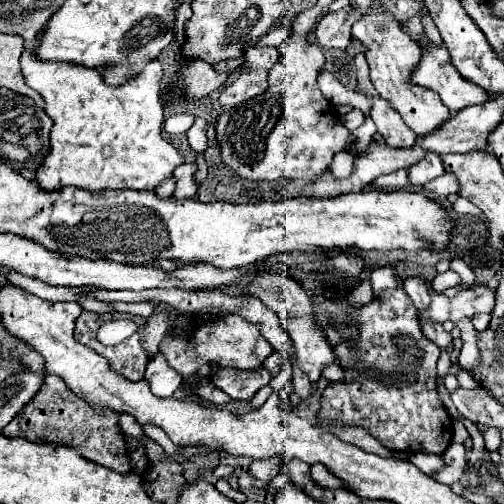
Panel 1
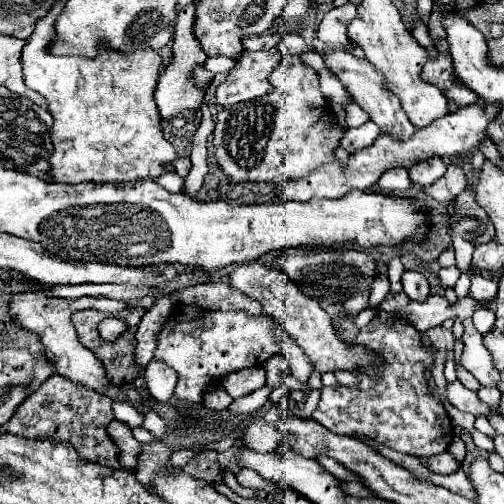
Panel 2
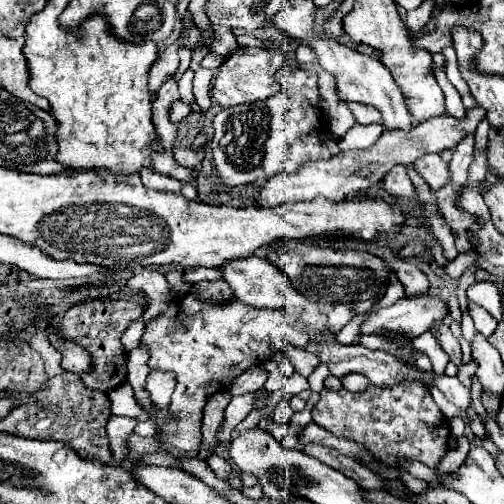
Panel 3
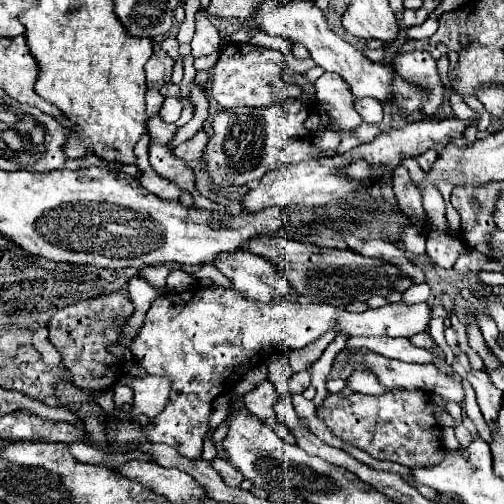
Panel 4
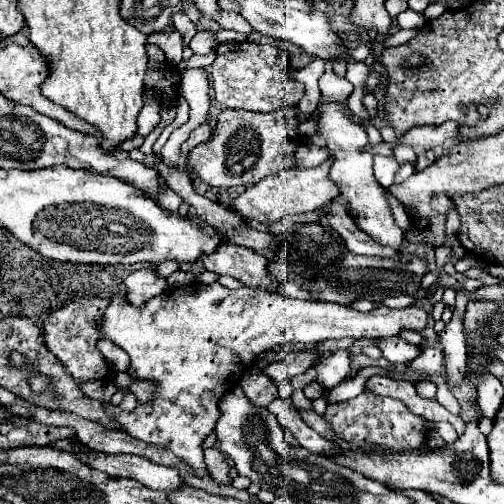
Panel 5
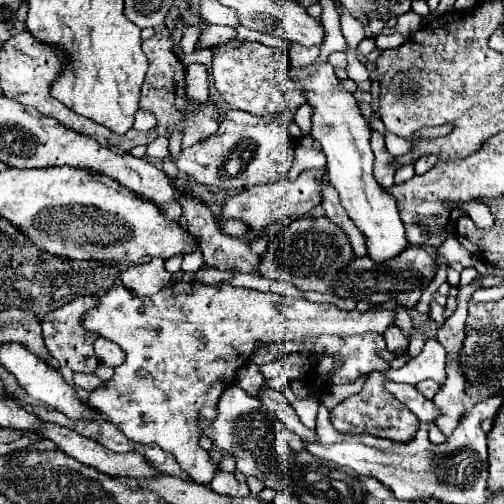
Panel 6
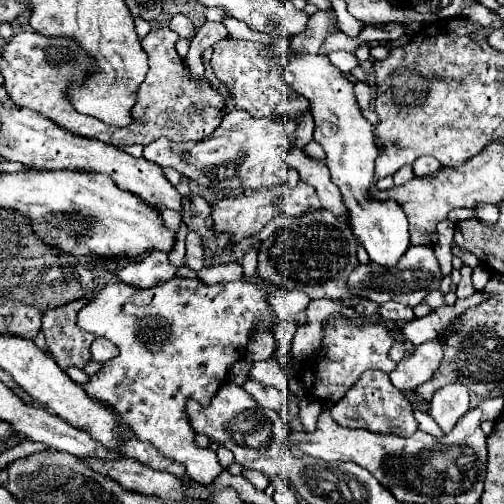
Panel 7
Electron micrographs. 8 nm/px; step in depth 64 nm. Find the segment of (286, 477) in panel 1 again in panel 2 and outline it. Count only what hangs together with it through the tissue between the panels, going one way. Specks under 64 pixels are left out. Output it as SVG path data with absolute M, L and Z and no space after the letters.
M242 468L236 478L238 478L238 482L244 487L258 488L258 490L264 490L270 494L272 494L272 490L274 490L274 484L270 484L268 480L264 480L260 474L256 474L256 472L250 470L250 468Z

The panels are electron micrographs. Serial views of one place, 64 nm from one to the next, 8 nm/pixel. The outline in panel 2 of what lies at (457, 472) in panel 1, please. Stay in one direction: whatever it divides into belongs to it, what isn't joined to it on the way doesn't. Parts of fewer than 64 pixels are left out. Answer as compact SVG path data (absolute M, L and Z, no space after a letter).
M454 438L452 444L450 444L450 448L448 448L448 452L462 464L464 456L466 456L466 446L464 446L464 442L460 438Z

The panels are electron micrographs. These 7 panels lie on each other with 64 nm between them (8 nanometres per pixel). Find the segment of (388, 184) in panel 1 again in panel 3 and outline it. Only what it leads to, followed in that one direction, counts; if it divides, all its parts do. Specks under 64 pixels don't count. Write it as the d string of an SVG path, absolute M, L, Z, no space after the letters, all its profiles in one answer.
M396 166L392 168L392 172L386 174L384 178L384 190L392 196L408 196L412 198L414 196L414 186L406 174L406 168L404 166Z

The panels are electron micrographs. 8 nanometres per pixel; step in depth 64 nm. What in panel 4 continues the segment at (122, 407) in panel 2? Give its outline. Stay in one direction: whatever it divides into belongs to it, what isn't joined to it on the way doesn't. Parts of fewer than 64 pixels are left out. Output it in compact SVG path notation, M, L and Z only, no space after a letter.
M116 384L114 388L114 404L116 404L116 408L120 410L122 406L132 406L134 402L132 402L132 398L134 398L134 390L130 388L130 386L126 386L126 384Z

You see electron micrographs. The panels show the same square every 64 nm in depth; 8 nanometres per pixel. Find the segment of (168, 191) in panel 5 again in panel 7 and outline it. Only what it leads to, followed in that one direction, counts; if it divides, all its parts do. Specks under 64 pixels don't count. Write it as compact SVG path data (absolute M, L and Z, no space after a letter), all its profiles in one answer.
M162 208L162 210L160 210L160 214L162 214L162 218L164 218L166 228L170 228L170 230L178 230L178 226L180 226L180 222L182 222L182 216L180 216L180 212L178 212L178 210Z

